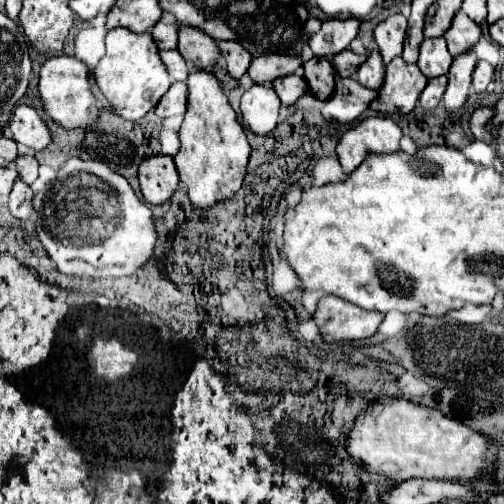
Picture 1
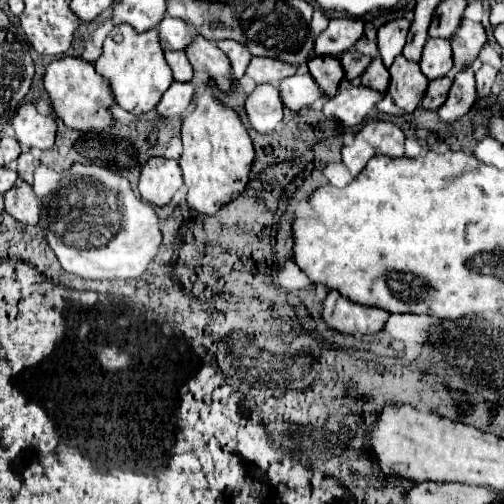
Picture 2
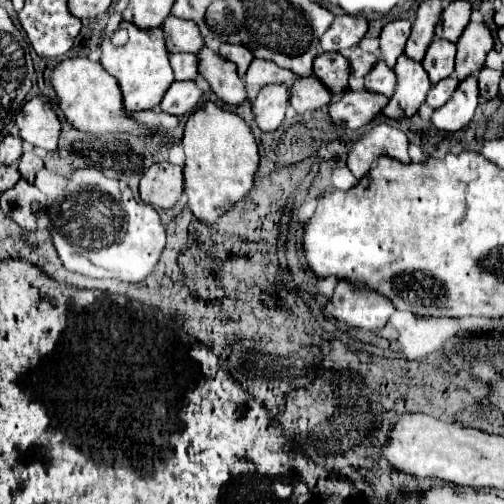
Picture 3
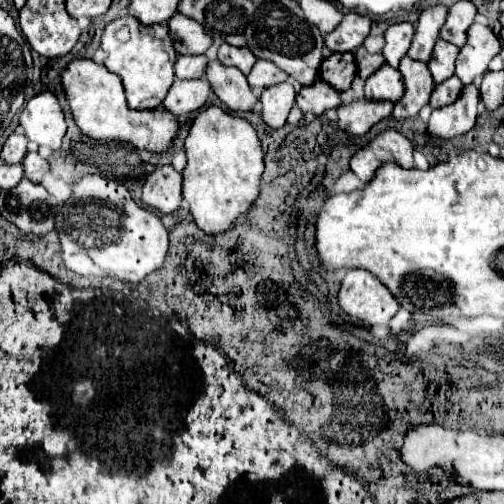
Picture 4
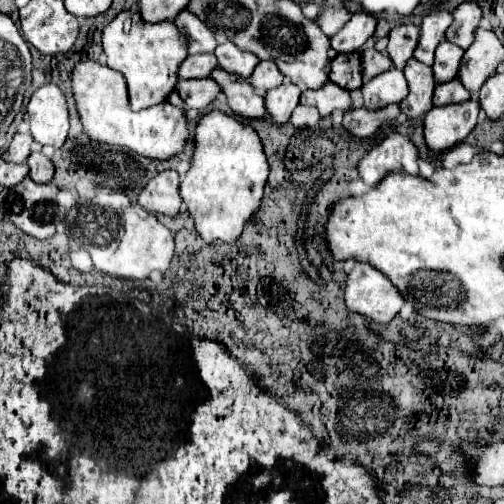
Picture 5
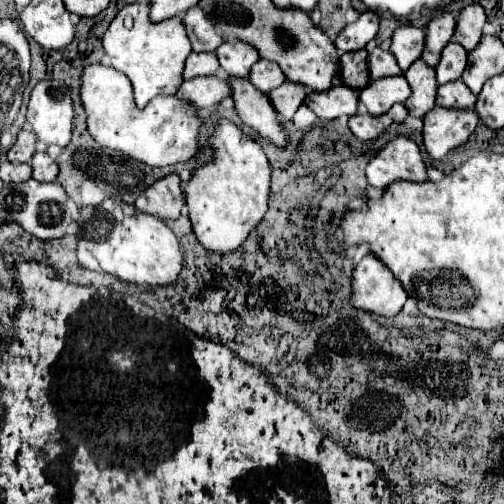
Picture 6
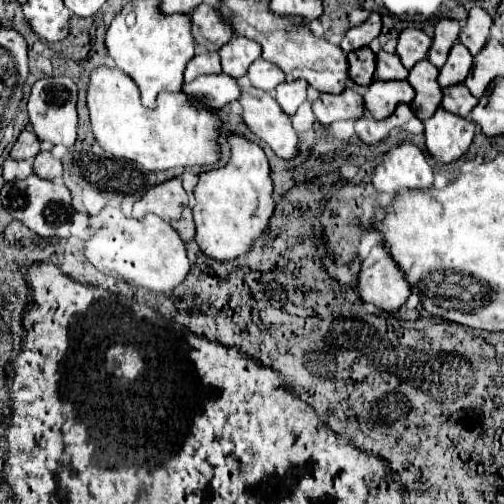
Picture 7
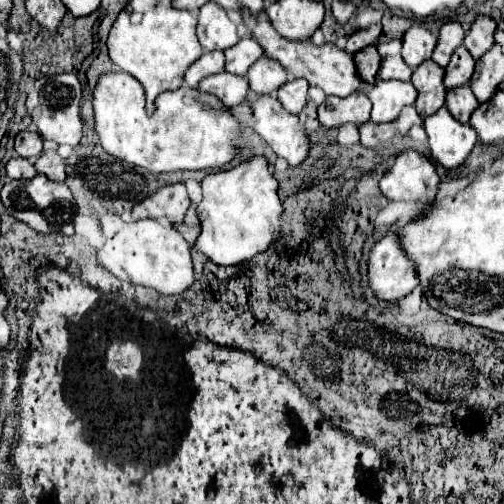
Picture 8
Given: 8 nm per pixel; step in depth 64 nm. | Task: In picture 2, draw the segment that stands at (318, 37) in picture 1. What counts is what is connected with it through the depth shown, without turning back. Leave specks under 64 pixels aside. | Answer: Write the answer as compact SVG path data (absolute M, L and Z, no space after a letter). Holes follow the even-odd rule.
M334 18L330 20L328 28L316 38L316 54L338 56L338 52L350 50L360 36L364 34L364 20L362 18Z

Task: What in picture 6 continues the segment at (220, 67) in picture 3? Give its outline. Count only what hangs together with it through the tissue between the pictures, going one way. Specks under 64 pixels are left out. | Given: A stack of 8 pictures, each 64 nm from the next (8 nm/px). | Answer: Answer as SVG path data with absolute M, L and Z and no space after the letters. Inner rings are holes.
M228 78L228 82L232 84L236 112L240 120L252 126L262 138L270 140L276 148L284 150L288 144L288 134L280 114L270 104L270 96L254 88L246 78L242 80Z

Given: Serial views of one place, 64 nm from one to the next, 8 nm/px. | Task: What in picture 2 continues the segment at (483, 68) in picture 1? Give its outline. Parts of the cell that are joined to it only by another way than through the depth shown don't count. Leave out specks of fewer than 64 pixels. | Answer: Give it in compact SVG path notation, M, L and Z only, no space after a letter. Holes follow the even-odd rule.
M482 64L478 68L478 72L476 72L476 84L478 84L478 96L480 98L490 96L490 90L492 90L492 86L496 82L496 74L498 74L498 70L488 66L488 64Z

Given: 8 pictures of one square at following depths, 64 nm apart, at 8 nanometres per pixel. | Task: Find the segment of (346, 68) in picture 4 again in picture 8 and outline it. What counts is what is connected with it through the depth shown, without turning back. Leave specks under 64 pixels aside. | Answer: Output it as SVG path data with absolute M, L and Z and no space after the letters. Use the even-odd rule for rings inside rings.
M376 46L364 48L360 54L354 56L354 60L356 60L356 68L358 68L360 78L366 80L368 84L374 84L376 82L376 74L380 70L380 62L382 62L382 56L376 50Z

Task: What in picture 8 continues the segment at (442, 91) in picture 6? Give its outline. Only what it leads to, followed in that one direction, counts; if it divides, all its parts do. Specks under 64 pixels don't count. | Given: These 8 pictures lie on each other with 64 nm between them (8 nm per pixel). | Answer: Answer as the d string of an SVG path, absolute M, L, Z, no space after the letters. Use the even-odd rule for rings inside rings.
M468 86L464 88L454 88L454 90L448 90L448 100L446 100L446 108L450 110L450 114L462 122L462 124L468 124L472 112L480 106L480 102L476 100L476 96L472 94L472 90Z

